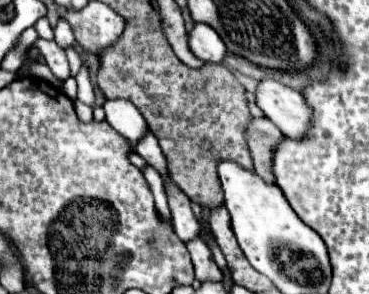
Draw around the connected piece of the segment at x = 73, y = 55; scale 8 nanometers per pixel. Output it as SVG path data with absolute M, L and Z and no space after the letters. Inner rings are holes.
M68 46L68 48L66 48L66 56L68 56L68 62L70 62L72 76L76 76L76 74L78 74L78 70L80 70L80 66L82 66L82 58L80 58L78 50L76 50L76 48L72 48L72 46Z

